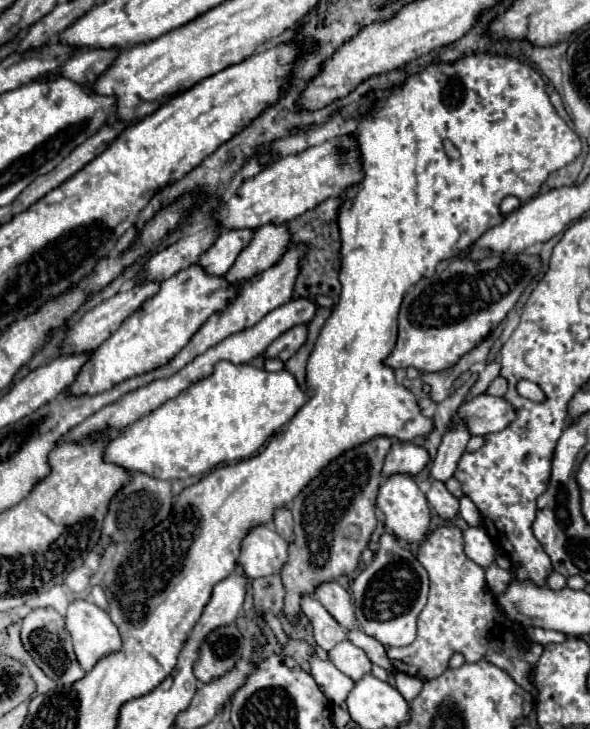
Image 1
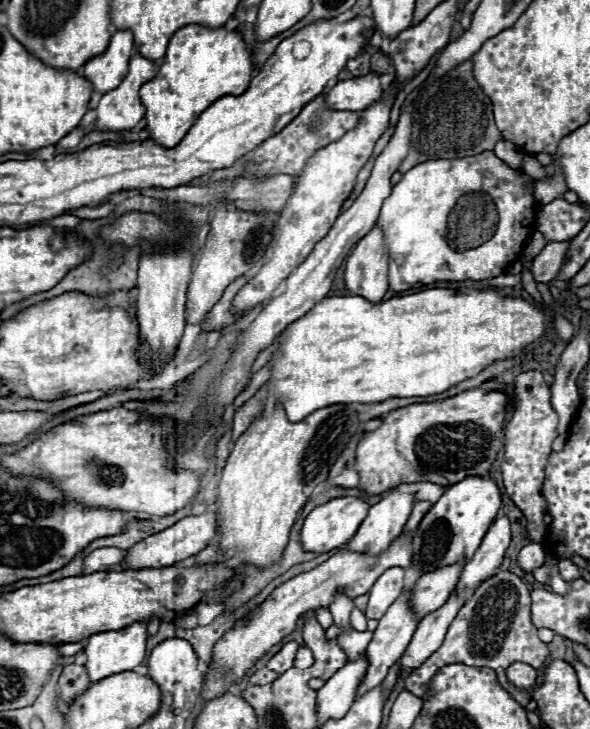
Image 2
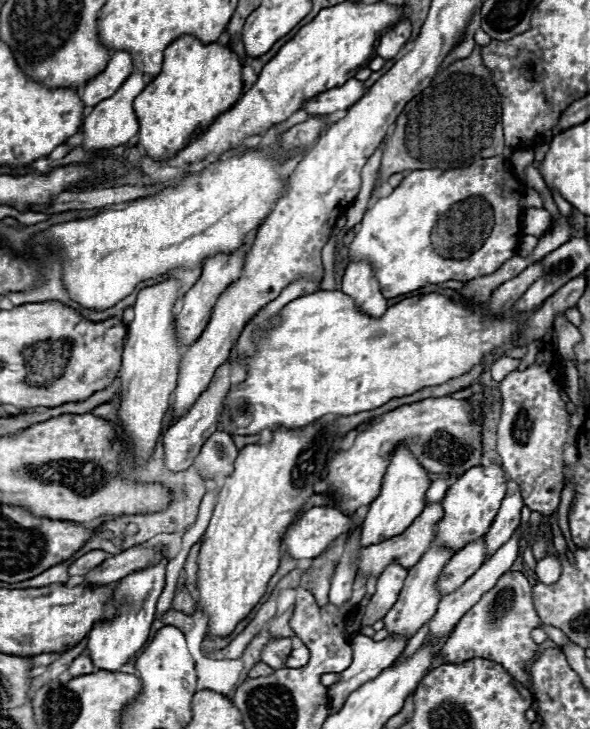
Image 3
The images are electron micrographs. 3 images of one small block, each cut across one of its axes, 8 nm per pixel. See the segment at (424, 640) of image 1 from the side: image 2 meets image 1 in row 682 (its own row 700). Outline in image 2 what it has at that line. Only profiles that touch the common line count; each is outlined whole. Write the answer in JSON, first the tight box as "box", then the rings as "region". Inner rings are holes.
{"box":[406,572,548,706],"region":[[[498,572],[488,578],[474,596],[462,606],[458,616],[448,628],[444,644],[406,678],[406,690],[424,696],[432,676],[446,664],[466,664],[466,666],[490,666],[498,674],[498,682],[522,704],[526,706],[532,700],[530,690],[518,690],[508,682],[506,668],[514,662],[530,664],[532,668],[542,668],[548,662],[548,646],[538,638],[538,630],[530,620],[530,590],[524,580],[512,572]]]}

